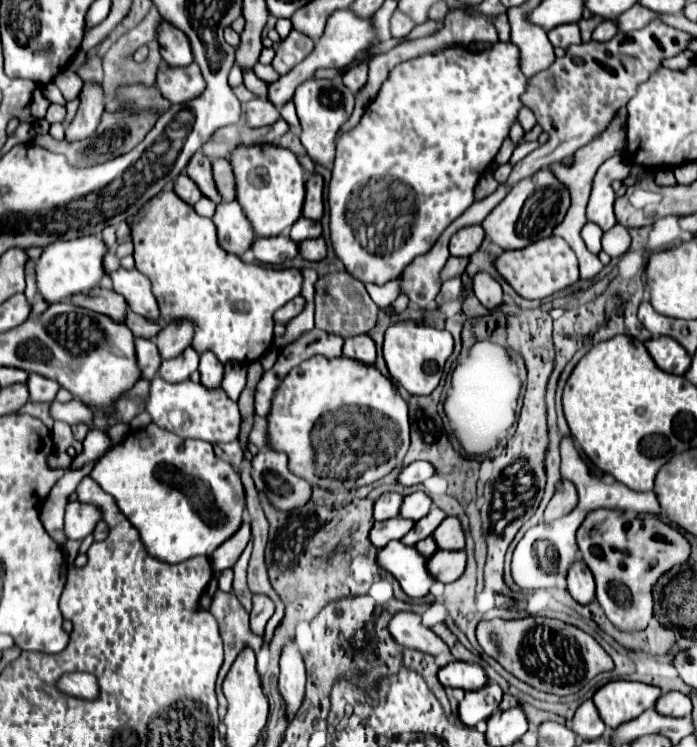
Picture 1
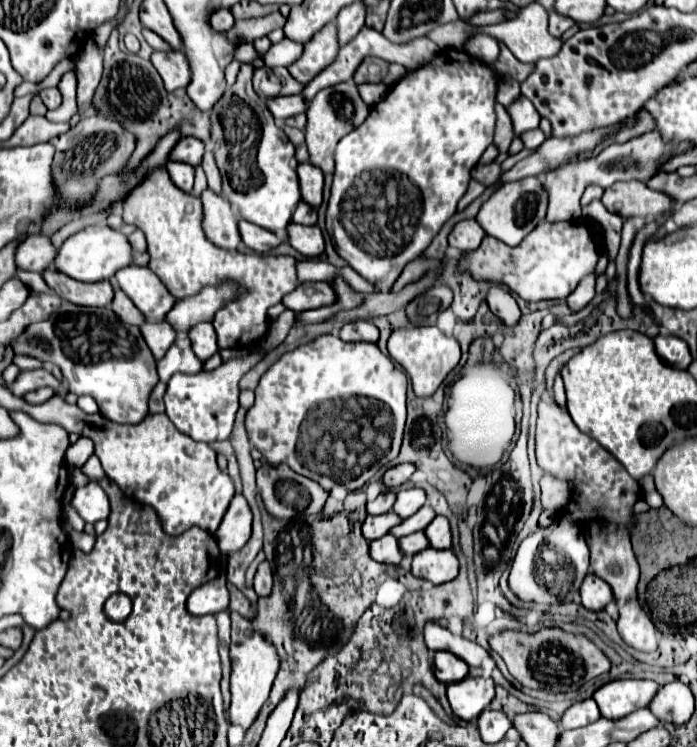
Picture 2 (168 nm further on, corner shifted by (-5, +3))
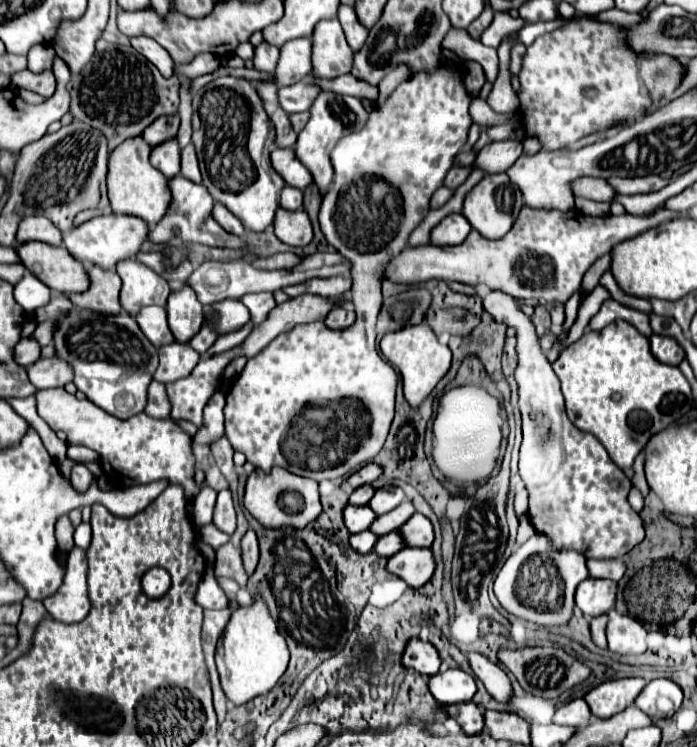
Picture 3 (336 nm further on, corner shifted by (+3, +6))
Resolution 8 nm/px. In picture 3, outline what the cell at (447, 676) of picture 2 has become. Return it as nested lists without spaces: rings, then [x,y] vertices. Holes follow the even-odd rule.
[[[419,638],[409,640],[409,646],[405,646],[401,662],[405,668],[413,668],[423,676],[437,674],[439,666],[441,666],[441,660],[439,660],[435,646],[429,642],[421,642]]]

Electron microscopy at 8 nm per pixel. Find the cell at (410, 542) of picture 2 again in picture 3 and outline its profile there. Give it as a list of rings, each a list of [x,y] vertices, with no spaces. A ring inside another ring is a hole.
[[[389,532],[389,534],[377,538],[377,546],[373,548],[373,552],[379,554],[379,556],[389,558],[389,556],[393,556],[397,550],[401,550],[401,548],[403,548],[403,542],[401,542],[401,538],[399,538],[399,532]]]

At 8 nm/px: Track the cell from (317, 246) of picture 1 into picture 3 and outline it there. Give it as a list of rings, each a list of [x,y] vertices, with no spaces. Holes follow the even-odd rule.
[[[279,208],[275,214],[275,236],[289,246],[307,246],[313,238],[311,222],[305,210],[283,210]]]

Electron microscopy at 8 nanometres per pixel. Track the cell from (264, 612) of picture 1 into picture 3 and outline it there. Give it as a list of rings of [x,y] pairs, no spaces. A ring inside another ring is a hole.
[[[251,528],[241,538],[241,556],[243,556],[245,572],[253,574],[253,570],[257,566],[257,558],[259,558],[259,544],[257,544],[257,536]]]

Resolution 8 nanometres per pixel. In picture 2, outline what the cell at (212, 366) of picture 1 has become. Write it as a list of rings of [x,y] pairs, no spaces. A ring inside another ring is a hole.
[[[211,323],[207,325],[197,325],[193,329],[193,333],[189,333],[189,339],[193,343],[193,351],[195,355],[201,359],[201,361],[207,361],[211,359],[215,353],[219,353],[219,347],[217,347],[217,335],[215,335],[215,329]]]

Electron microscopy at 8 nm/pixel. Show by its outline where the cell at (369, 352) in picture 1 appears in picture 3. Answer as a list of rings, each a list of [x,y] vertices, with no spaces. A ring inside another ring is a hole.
[[[351,302],[345,304],[345,306],[341,306],[341,308],[331,310],[331,312],[327,314],[327,318],[325,318],[325,324],[327,324],[329,328],[333,328],[333,330],[347,328],[347,326],[351,326],[353,322],[355,322],[355,310],[353,310]]]

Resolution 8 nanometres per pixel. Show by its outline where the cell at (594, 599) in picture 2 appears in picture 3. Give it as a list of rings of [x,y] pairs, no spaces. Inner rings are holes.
[[[587,578],[577,588],[575,602],[577,602],[577,608],[583,612],[583,616],[595,618],[595,616],[607,614],[613,608],[615,594],[617,594],[617,582],[615,580]]]

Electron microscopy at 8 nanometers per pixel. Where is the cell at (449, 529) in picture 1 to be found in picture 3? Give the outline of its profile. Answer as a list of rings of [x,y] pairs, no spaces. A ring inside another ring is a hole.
[[[413,514],[399,530],[405,546],[429,548],[433,542],[433,526],[423,514]]]

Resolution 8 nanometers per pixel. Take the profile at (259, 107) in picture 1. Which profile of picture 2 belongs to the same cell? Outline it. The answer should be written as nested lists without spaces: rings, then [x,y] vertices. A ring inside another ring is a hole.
[[[289,95],[289,97],[273,97],[273,99],[267,99],[267,109],[271,111],[271,115],[279,121],[287,119],[287,117],[293,117],[301,111],[307,109],[307,103],[301,101],[299,95]]]

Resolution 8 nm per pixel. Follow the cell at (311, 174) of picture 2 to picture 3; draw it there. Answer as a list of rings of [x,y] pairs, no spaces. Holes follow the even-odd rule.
[[[275,148],[271,152],[271,164],[275,172],[289,184],[299,190],[303,190],[307,184],[313,182],[309,170],[297,160],[295,152],[291,148]]]

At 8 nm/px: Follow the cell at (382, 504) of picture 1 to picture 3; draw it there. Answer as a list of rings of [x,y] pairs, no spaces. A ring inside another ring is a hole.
[[[363,484],[357,490],[353,490],[353,494],[349,496],[349,504],[353,504],[353,506],[365,506],[369,502],[369,496],[373,496],[373,486]]]

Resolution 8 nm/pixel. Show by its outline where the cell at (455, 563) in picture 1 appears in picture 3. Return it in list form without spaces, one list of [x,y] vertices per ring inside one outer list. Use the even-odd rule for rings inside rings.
[[[401,548],[387,560],[387,572],[399,576],[407,586],[421,588],[433,576],[435,562],[429,548]]]

